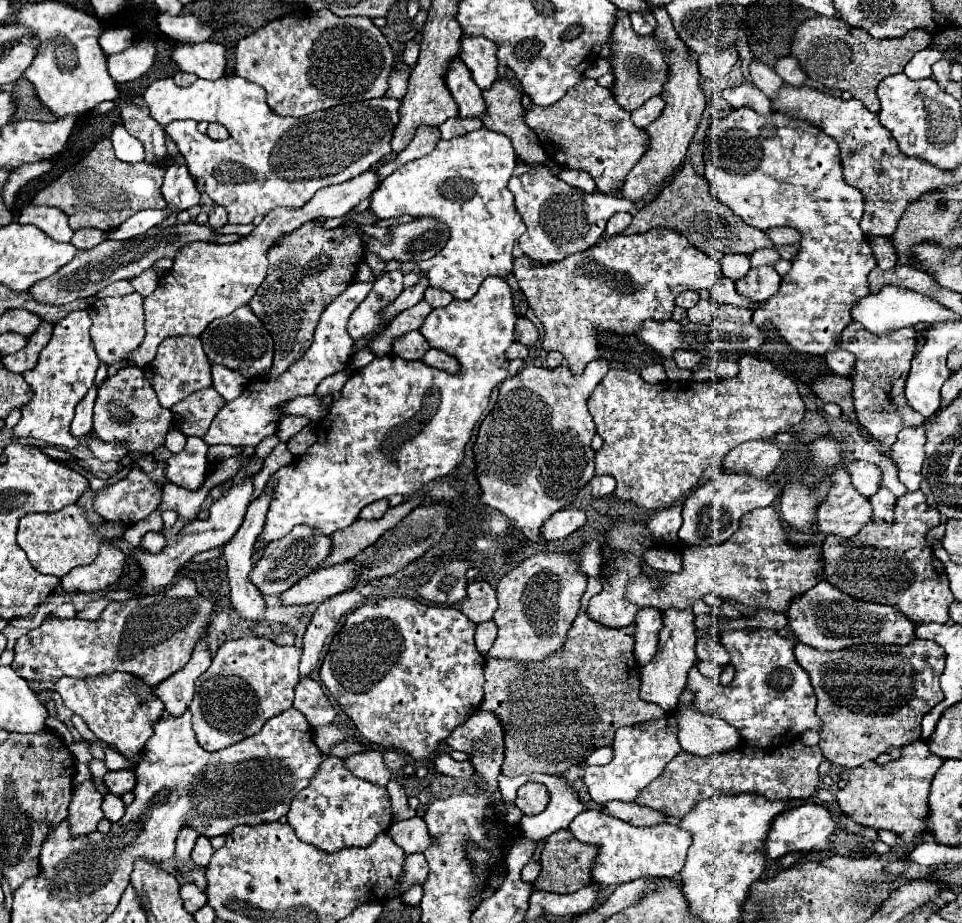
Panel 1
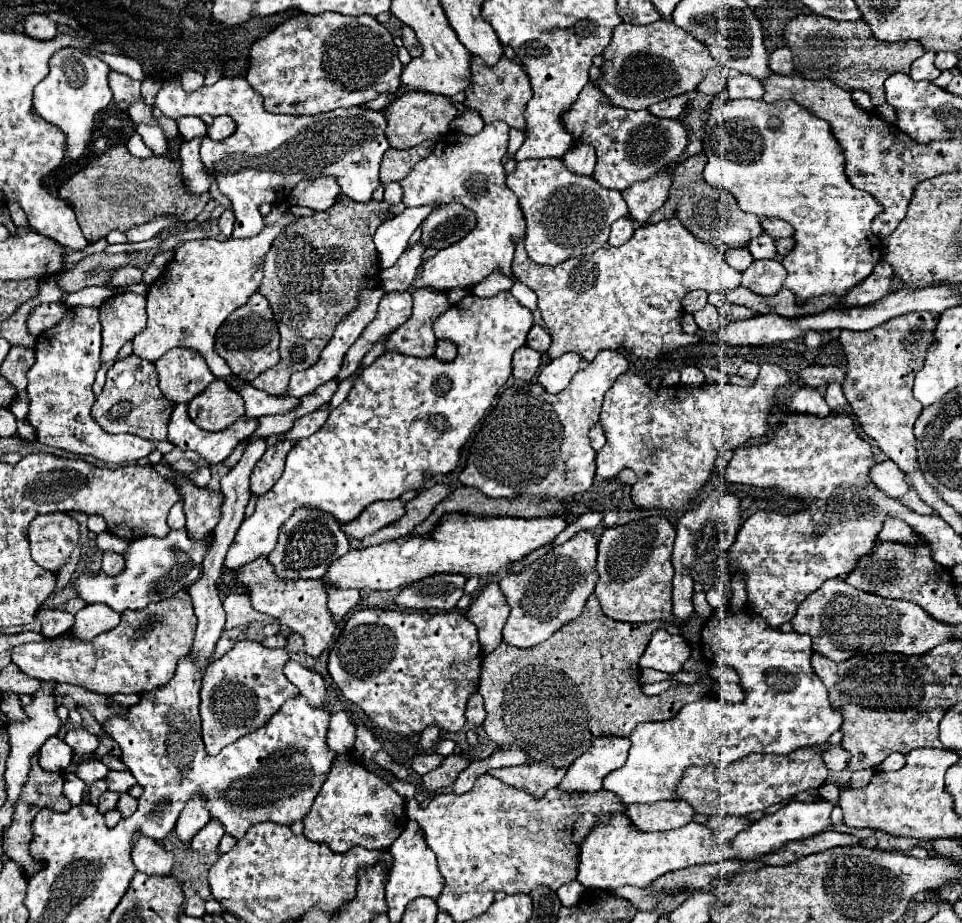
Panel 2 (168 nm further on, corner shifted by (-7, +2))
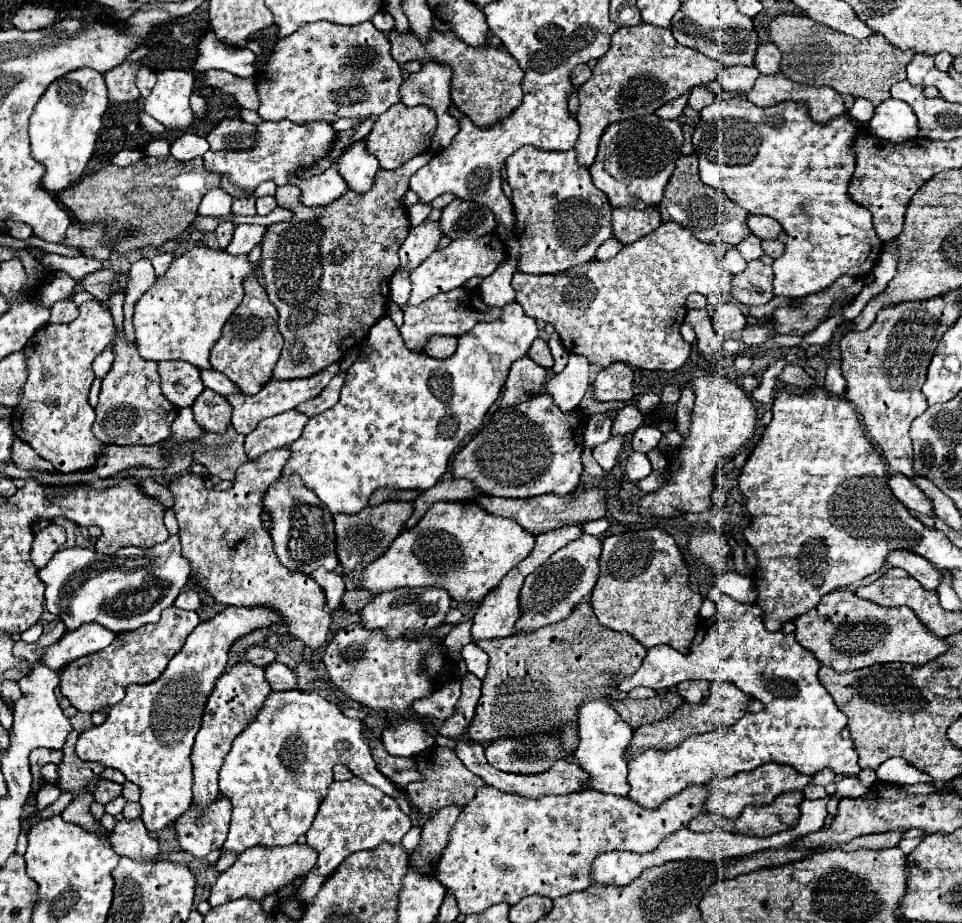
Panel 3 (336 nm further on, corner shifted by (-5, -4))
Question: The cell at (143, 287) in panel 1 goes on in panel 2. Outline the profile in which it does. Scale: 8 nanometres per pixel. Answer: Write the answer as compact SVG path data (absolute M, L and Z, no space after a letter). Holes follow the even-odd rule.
M118 267L114 269L112 277L110 277L110 287L126 287L126 285L134 285L134 283L140 283L142 279L142 269L140 267Z

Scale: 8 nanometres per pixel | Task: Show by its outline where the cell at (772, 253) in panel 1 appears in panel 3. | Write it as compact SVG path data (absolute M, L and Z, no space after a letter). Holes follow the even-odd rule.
M750 235L748 239L744 239L742 243L738 243L736 245L736 249L742 253L742 257L746 259L746 261L752 261L752 259L760 259L762 255L764 255L764 251L762 251L762 245L760 245L762 241L760 239L756 239L754 235Z

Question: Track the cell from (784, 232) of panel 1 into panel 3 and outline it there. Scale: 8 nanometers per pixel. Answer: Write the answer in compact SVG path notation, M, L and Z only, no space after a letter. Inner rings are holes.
M764 215L748 217L748 227L760 239L778 239L782 235L782 225L778 225L772 217Z

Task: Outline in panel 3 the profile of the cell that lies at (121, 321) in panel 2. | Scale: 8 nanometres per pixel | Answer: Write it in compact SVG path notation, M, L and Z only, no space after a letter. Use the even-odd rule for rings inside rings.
M114 331L114 339L112 339L112 343L94 359L94 375L96 377L104 377L108 371L110 371L110 365L112 365L112 361L114 361L114 343L116 343L116 339L120 337L120 331Z

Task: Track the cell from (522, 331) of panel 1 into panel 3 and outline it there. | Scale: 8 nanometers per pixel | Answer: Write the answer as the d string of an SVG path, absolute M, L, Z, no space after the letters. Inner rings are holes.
M538 337L538 339L532 343L532 347L528 349L528 357L534 359L538 365L546 367L546 369L550 369L550 367L554 365L554 359L552 359L552 355L550 355L550 347L548 347L548 343L542 341L540 337Z

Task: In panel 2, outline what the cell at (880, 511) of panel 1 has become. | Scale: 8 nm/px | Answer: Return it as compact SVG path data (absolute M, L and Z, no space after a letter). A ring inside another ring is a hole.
M886 519L878 541L894 541L894 543L904 543L904 545L916 545L918 535L900 519Z

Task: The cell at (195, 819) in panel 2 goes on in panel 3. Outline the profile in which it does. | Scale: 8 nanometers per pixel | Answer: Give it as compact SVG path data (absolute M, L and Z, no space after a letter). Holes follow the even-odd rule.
M244 657L238 659L216 681L216 687L206 701L202 727L200 727L194 747L192 747L192 765L194 765L194 787L192 787L194 803L192 805L196 811L208 809L212 805L212 801L216 801L218 771L222 767L222 761L224 761L226 753L230 751L234 737L238 737L256 719L256 713L264 707L264 701L270 693L272 693L272 687L268 685L268 681L264 677L264 667L248 665L248 661L244 661Z

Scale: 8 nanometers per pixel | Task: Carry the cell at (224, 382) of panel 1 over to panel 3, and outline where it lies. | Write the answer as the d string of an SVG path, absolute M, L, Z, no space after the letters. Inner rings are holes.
M200 245L176 257L166 275L158 277L134 305L136 347L140 357L146 361L182 359L198 369L212 369L210 349L218 341L230 313L240 305L244 279L252 273L254 265L248 255L232 257L224 249Z

